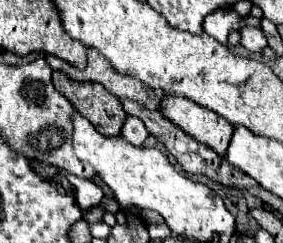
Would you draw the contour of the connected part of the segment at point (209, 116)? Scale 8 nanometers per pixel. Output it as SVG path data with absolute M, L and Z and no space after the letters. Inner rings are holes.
M180 95L164 97L164 101L160 101L160 109L164 117L184 129L184 133L194 137L198 143L208 145L218 155L226 153L234 127L224 117Z

